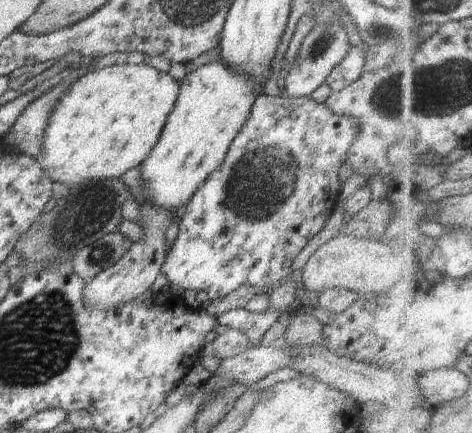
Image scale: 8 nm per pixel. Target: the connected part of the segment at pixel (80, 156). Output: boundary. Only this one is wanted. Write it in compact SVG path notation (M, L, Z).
M131 61L124 64L115 64L102 69L97 69L94 72L86 73L80 76L76 81L72 82L70 88L63 92L56 106L51 112L48 126L45 130L41 151L34 156L42 170L51 178L52 182L61 182L74 188L83 181L95 181L102 179L117 179L122 178L125 172L130 169L138 169L144 162L144 159L150 154L150 151L156 146L162 129L164 128L167 116L172 112L174 103L176 102L179 93L179 82L175 81L168 73L160 72L154 67L142 63L141 61Z

